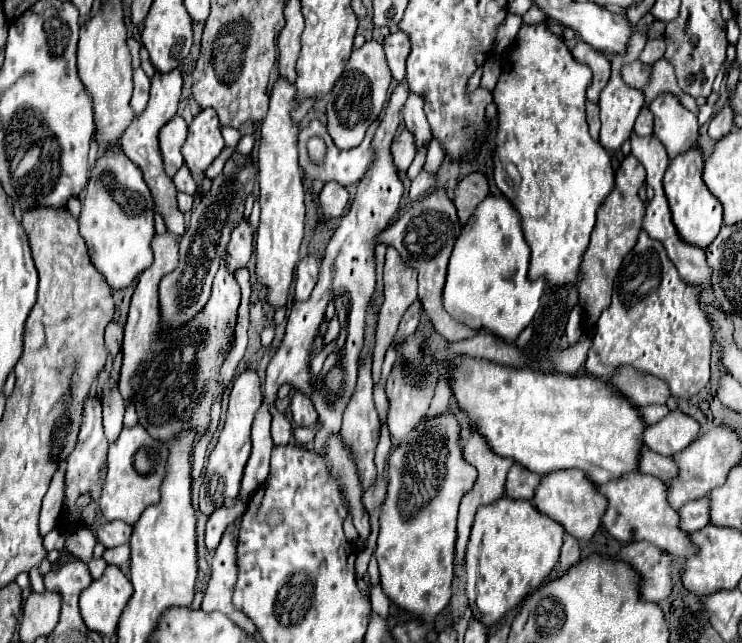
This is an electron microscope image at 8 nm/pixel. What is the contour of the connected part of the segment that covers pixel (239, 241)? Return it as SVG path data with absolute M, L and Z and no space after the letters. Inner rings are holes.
M242 220L230 238L230 244L226 248L226 268L230 274L244 268L252 256L252 230L246 220Z

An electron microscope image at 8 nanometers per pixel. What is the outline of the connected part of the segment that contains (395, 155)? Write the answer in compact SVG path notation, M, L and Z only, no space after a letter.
M402 130L400 138L394 138L392 146L390 146L390 154L394 160L394 166L398 172L406 172L408 166L412 164L414 156L416 156L416 148L414 148L414 138L410 136L410 132Z

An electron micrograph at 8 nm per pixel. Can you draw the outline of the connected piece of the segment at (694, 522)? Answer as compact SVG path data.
M700 498L700 500L692 500L688 504L684 504L678 510L680 522L678 526L686 532L696 532L698 528L704 528L706 522L710 522L710 508L708 508L708 498Z

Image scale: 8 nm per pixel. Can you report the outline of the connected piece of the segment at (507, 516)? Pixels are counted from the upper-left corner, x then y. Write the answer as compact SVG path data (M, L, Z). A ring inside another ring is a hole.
M502 496L494 504L482 506L476 512L470 542L480 536L478 580L476 580L476 608L484 618L478 618L484 626L498 624L512 608L522 604L544 578L554 570L564 528L550 516L540 514L528 500L512 500Z

